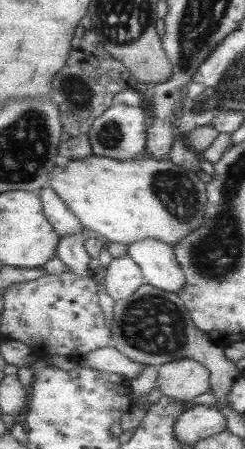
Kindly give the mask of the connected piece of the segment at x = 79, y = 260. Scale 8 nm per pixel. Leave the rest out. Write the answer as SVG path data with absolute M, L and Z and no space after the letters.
M86 231L81 234L71 234L67 238L62 238L57 248L57 258L63 261L70 271L86 278L94 274L90 269L92 256L85 247L87 238Z

